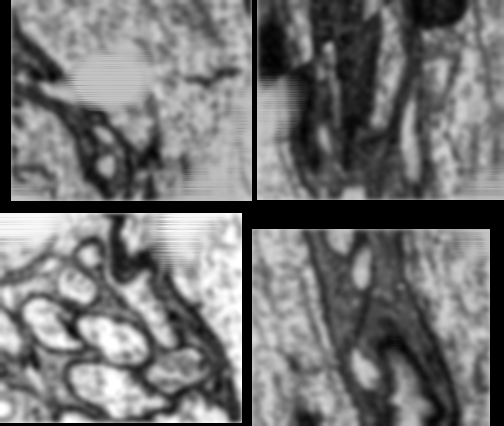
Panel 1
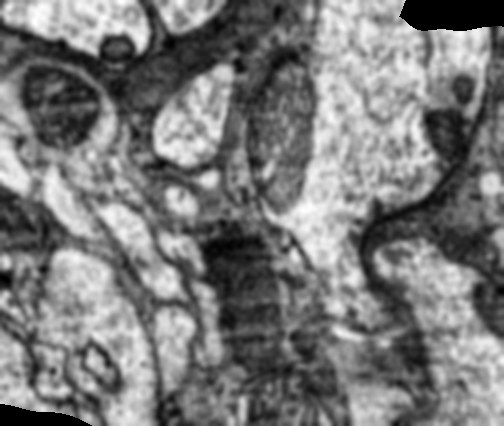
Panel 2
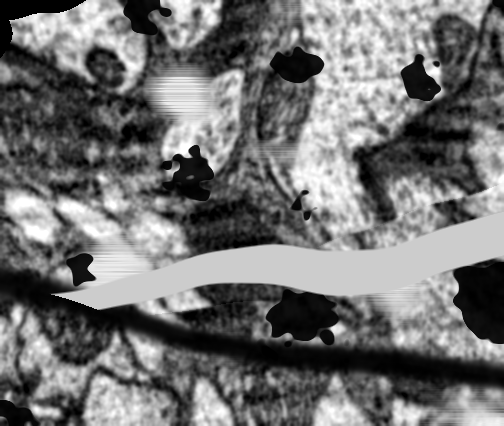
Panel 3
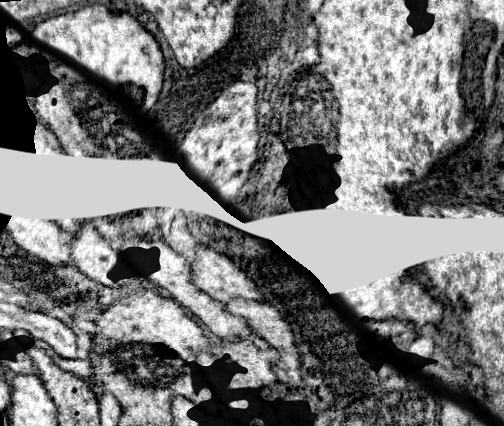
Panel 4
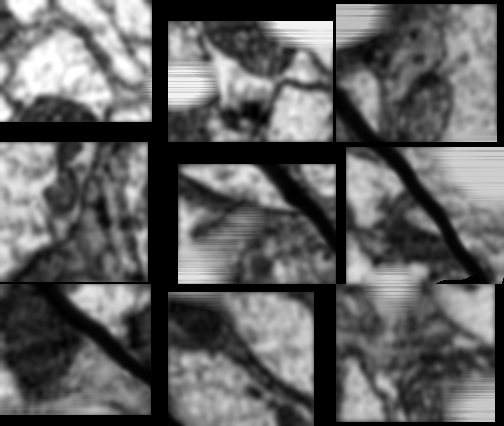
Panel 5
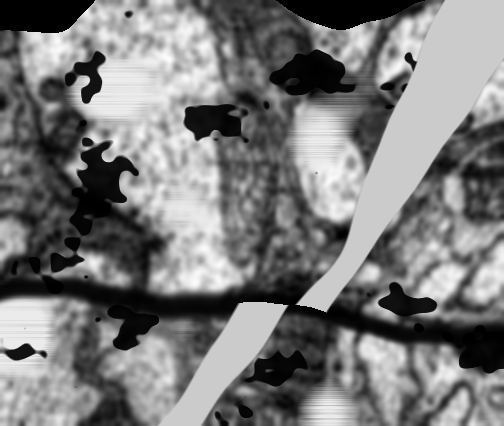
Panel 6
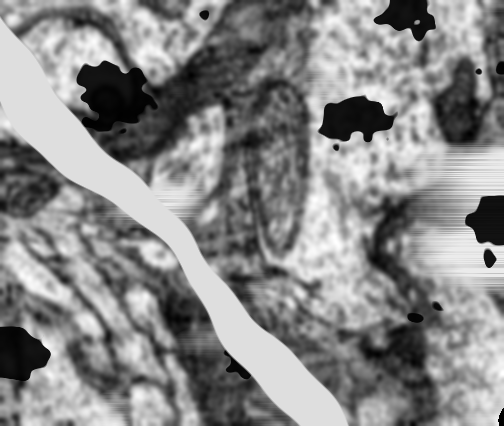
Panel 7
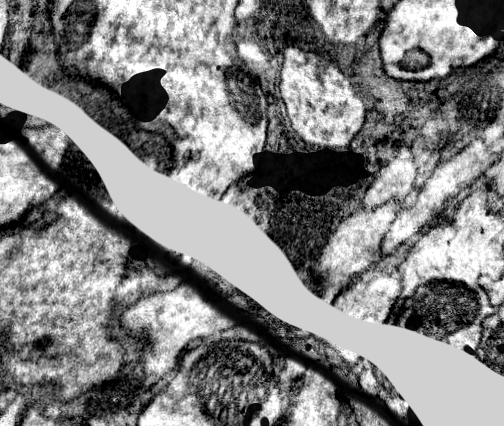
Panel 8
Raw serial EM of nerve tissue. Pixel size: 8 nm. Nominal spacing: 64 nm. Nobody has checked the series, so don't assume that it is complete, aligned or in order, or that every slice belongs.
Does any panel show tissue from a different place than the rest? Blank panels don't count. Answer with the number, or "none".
1

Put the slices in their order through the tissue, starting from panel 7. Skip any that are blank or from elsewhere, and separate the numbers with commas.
7, 2, 6, 4, 3, 5, 8

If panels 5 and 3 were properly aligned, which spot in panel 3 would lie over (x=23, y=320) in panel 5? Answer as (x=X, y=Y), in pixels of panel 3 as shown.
(x=204, y=226)

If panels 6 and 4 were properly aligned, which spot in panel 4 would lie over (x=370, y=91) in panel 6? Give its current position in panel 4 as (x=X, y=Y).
(x=170, y=92)

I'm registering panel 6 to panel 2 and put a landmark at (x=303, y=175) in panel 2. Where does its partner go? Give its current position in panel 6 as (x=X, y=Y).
(x=216, y=229)

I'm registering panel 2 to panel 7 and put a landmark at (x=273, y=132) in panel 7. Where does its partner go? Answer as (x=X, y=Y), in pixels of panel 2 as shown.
(x=283, y=113)

